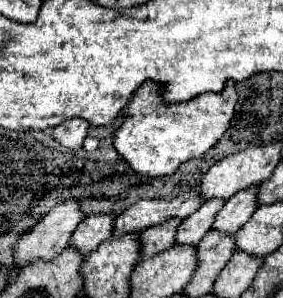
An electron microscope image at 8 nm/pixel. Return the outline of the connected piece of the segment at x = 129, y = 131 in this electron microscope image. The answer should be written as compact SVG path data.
M143 83L129 103L129 115L113 137L113 147L139 175L173 175L181 163L207 153L227 131L237 103L235 83L227 83L221 93L203 93L193 101L167 105L155 83Z

